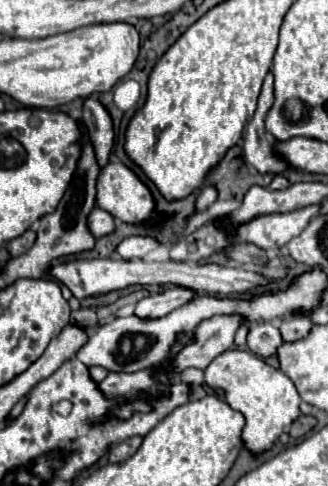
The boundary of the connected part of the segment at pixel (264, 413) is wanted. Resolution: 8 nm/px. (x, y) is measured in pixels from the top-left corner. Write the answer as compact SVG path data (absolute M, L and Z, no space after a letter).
M226 350L216 356L212 364L204 370L206 384L210 388L222 388L226 392L226 402L244 414L246 426L242 432L244 446L250 452L264 452L272 448L278 436L300 416L300 394L294 382L282 372L268 366L262 358L246 350Z

